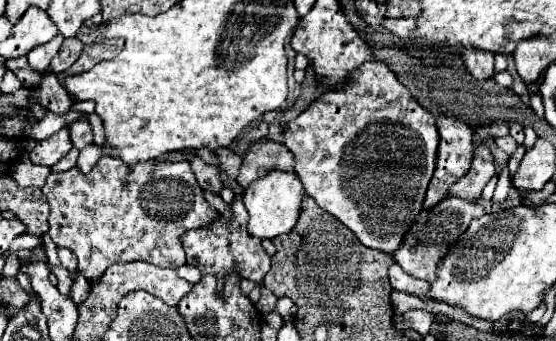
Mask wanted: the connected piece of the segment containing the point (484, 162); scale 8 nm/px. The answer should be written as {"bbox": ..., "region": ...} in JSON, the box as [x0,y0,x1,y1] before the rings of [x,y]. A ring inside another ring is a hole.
{"bbox":[449,143,495,203],"region":[[[477,143],[473,161],[471,161],[471,171],[467,171],[467,175],[463,175],[463,179],[455,181],[451,185],[449,197],[459,197],[459,199],[467,199],[471,203],[477,203],[481,197],[483,187],[489,183],[489,179],[495,175],[495,161],[493,155],[489,151],[487,143]]]}

